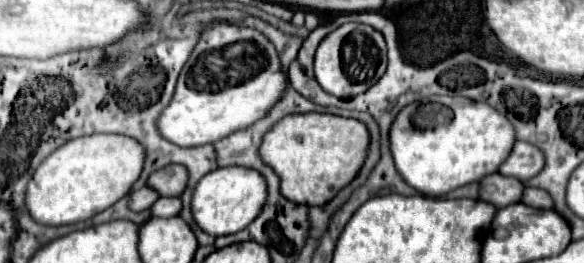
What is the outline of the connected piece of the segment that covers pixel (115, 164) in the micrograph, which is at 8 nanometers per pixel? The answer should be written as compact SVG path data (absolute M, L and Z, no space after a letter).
M88 135L64 143L34 171L26 187L26 209L42 225L86 221L126 197L142 173L142 147L122 135Z

